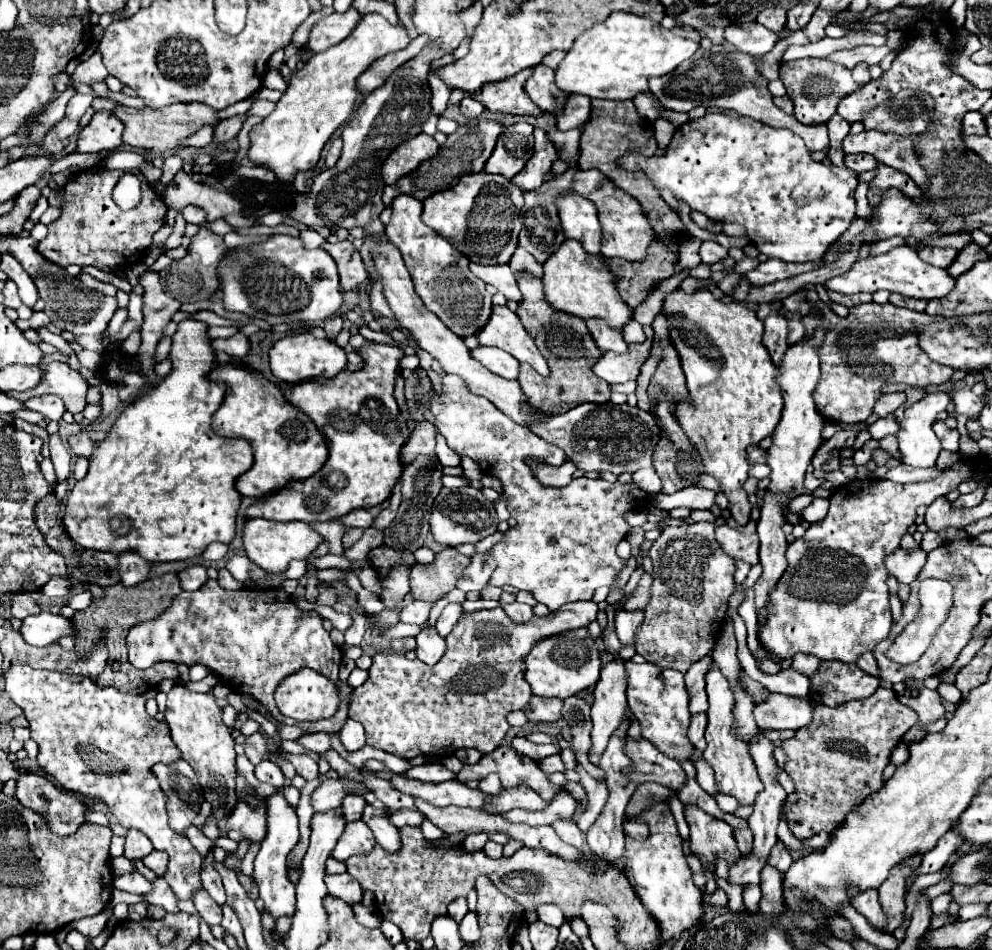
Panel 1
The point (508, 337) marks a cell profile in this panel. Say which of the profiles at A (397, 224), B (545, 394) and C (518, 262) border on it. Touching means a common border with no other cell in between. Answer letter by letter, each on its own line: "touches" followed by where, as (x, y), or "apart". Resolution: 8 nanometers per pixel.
A: touches (487, 322)
B: touches (537, 347)
C: apart

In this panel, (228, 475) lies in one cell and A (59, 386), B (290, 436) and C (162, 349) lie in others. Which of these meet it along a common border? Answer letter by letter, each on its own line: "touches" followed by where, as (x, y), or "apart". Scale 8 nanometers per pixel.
A: apart
B: touches (229, 437)
C: touches (170, 346)

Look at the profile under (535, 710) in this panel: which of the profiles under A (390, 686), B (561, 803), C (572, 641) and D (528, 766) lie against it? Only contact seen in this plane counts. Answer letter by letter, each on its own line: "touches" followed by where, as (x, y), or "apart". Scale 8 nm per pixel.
A: touches (527, 702)
B: apart
C: touches (548, 696)
D: apart

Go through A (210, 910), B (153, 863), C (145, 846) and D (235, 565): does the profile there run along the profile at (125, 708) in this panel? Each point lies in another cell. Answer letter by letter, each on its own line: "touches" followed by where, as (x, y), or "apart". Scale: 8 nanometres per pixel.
A: touches (193, 890)
B: touches (167, 858)
C: touches (144, 834)
D: apart

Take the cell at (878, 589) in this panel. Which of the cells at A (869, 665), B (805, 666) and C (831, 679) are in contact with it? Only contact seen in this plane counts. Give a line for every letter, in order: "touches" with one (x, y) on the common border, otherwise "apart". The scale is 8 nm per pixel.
A: touches (862, 653)
B: touches (807, 653)
C: touches (837, 660)

